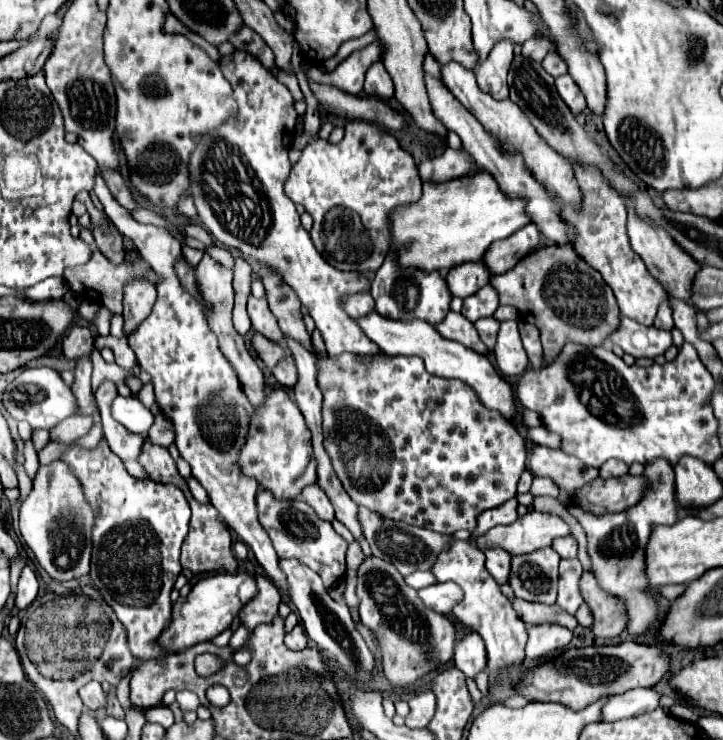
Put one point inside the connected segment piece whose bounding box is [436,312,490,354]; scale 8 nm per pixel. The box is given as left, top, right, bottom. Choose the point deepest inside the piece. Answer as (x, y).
(456, 327)

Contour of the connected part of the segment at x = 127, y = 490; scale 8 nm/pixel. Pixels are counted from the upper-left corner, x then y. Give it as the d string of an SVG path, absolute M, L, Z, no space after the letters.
M106 440L94 450L68 448L60 458L74 468L90 506L98 512L92 536L92 584L124 624L134 656L140 660L166 656L156 638L170 622L170 592L176 576L182 572L180 546L190 522L190 506L182 490L174 484L130 476Z

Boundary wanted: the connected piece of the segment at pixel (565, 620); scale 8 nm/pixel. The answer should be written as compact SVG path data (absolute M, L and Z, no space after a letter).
M512 600L514 610L518 612L518 616L522 616L522 620L526 624L538 624L538 620L554 620L562 626L566 626L568 630L576 628L576 616L570 612L564 612L562 608L558 608L558 604L534 604L534 602L524 602L524 600Z

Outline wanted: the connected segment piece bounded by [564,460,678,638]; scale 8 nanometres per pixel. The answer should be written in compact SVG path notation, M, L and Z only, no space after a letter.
M652 460L650 464L646 464L644 478L646 478L646 490L642 498L638 500L638 504L618 514L592 516L592 514L582 512L580 508L574 508L570 498L564 498L568 510L578 518L578 522L588 534L588 554L592 558L592 568L594 568L594 574L600 586L606 592L624 598L628 606L630 620L628 620L626 634L630 638L642 638L644 632L654 628L660 620L656 616L656 598L644 592L644 590L650 590L652 586L648 586L646 576L642 576L644 550L646 550L646 540L650 538L650 530L656 524L674 524L678 520L678 500L676 500L672 466L666 464L664 460Z

